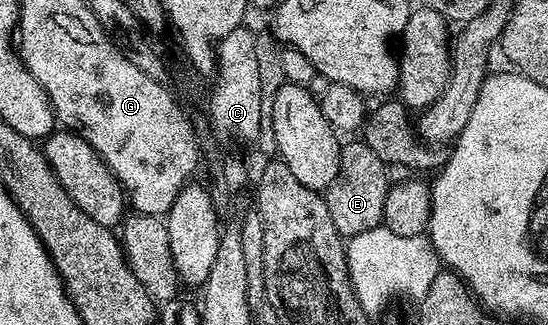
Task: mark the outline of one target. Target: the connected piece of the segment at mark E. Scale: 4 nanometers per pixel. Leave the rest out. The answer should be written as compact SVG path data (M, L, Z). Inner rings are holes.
M362 140L344 141L339 147L339 171L325 191L329 220L340 236L360 234L383 221L385 196L389 189L388 167Z

